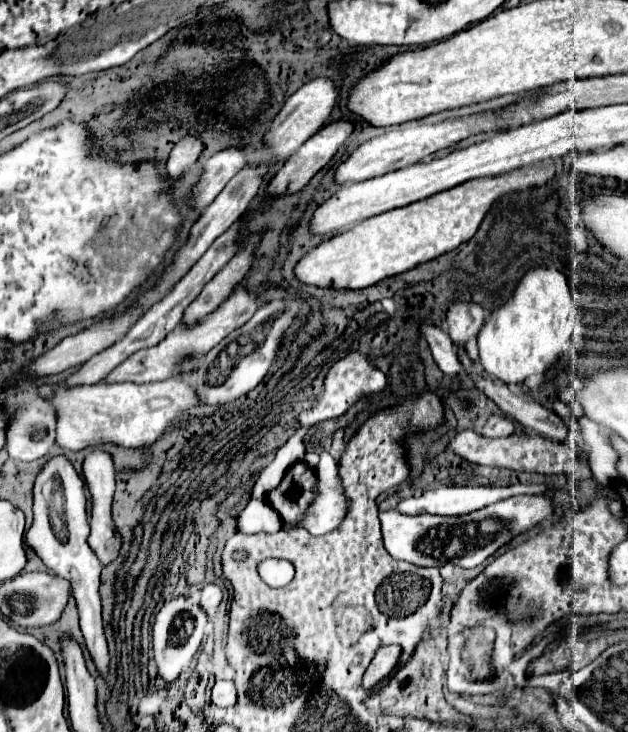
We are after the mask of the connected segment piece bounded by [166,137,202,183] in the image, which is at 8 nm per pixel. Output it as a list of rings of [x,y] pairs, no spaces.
[[[186,137],[180,143],[176,143],[176,147],[172,149],[170,159],[166,163],[166,173],[168,173],[168,177],[170,177],[172,183],[180,181],[182,179],[182,173],[192,163],[196,163],[196,159],[200,155],[200,149],[202,149],[200,137]]]

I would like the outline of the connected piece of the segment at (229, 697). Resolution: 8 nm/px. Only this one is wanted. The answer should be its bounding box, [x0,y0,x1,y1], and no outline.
[211,680,237,707]

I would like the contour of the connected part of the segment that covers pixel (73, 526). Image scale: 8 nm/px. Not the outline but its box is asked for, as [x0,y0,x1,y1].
[26,455,108,677]

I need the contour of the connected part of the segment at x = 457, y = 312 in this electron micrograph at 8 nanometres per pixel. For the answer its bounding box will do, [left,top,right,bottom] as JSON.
[448,301,484,345]

